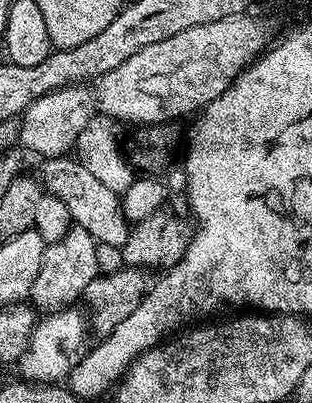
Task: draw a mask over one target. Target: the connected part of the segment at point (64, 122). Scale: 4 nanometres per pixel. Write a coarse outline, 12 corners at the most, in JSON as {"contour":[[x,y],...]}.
{"contour":[[89,85],[65,86],[20,116],[22,146],[69,155],[95,114]]}

